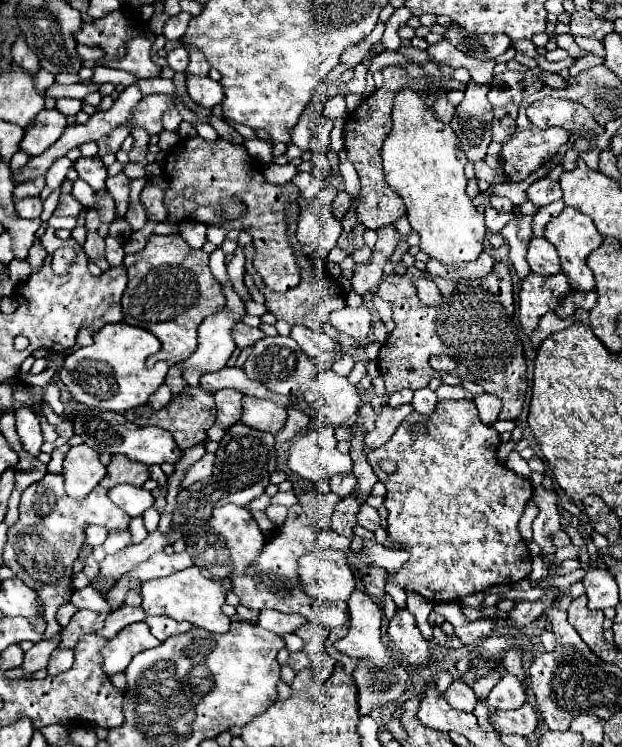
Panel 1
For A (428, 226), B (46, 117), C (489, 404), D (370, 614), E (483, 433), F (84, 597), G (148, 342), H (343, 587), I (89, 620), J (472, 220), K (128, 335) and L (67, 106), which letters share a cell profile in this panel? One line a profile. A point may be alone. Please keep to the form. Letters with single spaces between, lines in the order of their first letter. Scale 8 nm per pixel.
A J
B
C
D
E
F
G K
H
I
L

